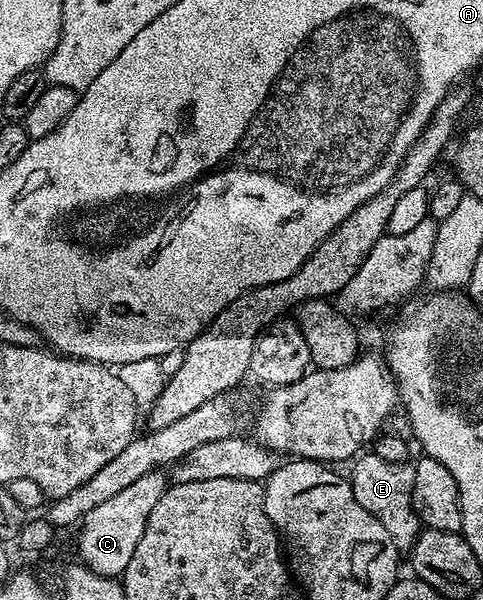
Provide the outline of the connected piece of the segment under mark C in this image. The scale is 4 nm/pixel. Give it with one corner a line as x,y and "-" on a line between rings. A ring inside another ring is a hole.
164,471
148,472
143,478
135,478
135,483
112,496
108,502
95,506
79,525
81,533
77,536
77,552
81,555
78,556
80,563
100,576
124,576
127,562
131,562
131,554
135,554
135,546
139,546
139,538
143,536
147,518
151,510
155,510
155,502
163,498
166,487

